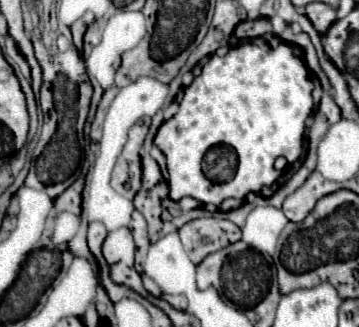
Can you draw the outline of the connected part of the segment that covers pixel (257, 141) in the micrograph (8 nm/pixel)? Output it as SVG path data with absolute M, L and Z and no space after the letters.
M240 44L224 56L212 54L202 74L184 88L178 114L166 120L154 138L154 144L166 156L170 198L180 200L190 196L202 204L220 208L226 198L244 200L250 192L258 194L262 186L272 186L280 178L280 172L274 170L276 158L282 156L292 164L302 154L306 120L314 108L312 90L314 82L310 80L306 64L292 54L288 44L278 44L276 48L268 44Z

